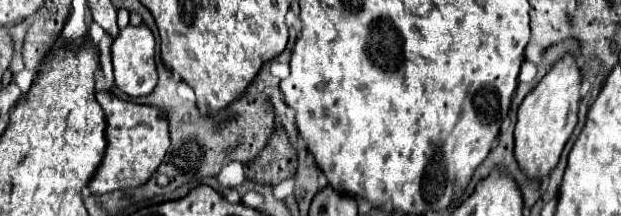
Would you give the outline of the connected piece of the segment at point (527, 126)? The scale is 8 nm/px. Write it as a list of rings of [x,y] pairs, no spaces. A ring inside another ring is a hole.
[[[571,55],[559,59],[539,85],[523,99],[515,125],[515,159],[519,169],[533,181],[545,179],[557,165],[559,155],[577,125],[581,71]]]

